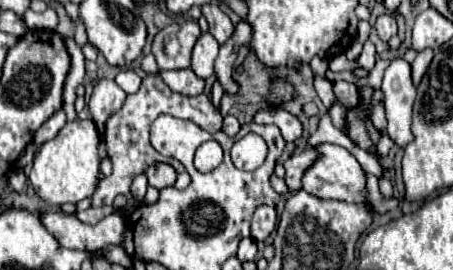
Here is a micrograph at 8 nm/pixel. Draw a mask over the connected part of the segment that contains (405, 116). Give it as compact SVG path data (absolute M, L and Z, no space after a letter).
M396 58L390 62L390 66L384 72L382 80L382 92L384 92L384 106L386 106L386 118L388 136L404 148L414 140L410 124L412 124L412 104L416 96L416 88L410 78L410 64L402 58Z

